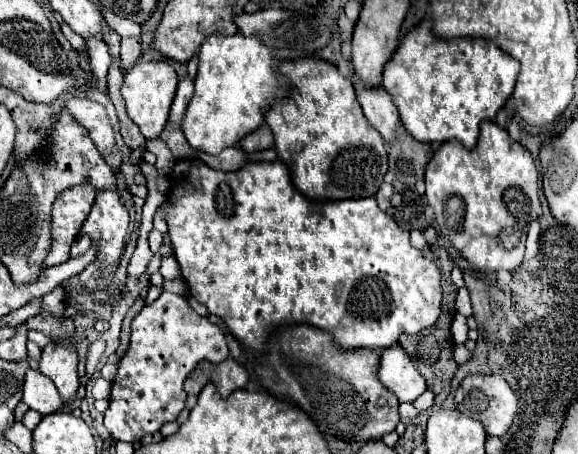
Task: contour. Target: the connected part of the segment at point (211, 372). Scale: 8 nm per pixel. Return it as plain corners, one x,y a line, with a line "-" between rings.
228,357
226,361
222,361
218,365
210,363
210,361
200,361
200,365
196,365
196,369
186,377
184,391
188,395
198,395
208,381
212,381
218,387
222,397
228,397
232,391
242,389
246,385
248,373
232,357

